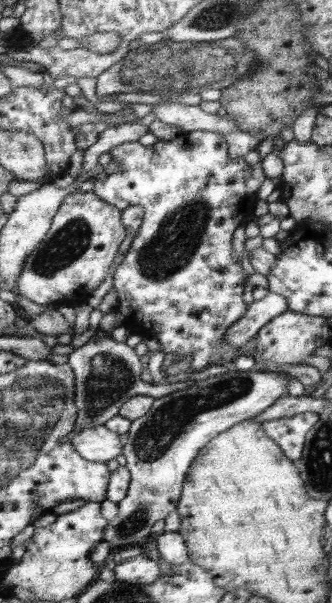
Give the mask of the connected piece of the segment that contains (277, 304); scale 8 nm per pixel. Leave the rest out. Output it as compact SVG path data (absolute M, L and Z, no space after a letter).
M269 292L261 300L255 300L250 304L243 318L230 326L225 340L228 340L229 346L240 349L246 342L250 342L265 324L288 309L290 306L282 294Z

